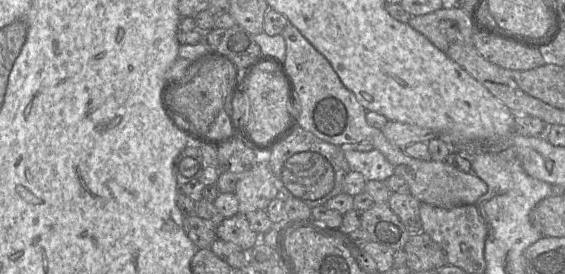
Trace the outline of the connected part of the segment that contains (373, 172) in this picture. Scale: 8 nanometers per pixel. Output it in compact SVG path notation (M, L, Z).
M346 149L344 156L350 170L361 173L366 181L386 181L394 174L394 167L377 149L368 152Z

